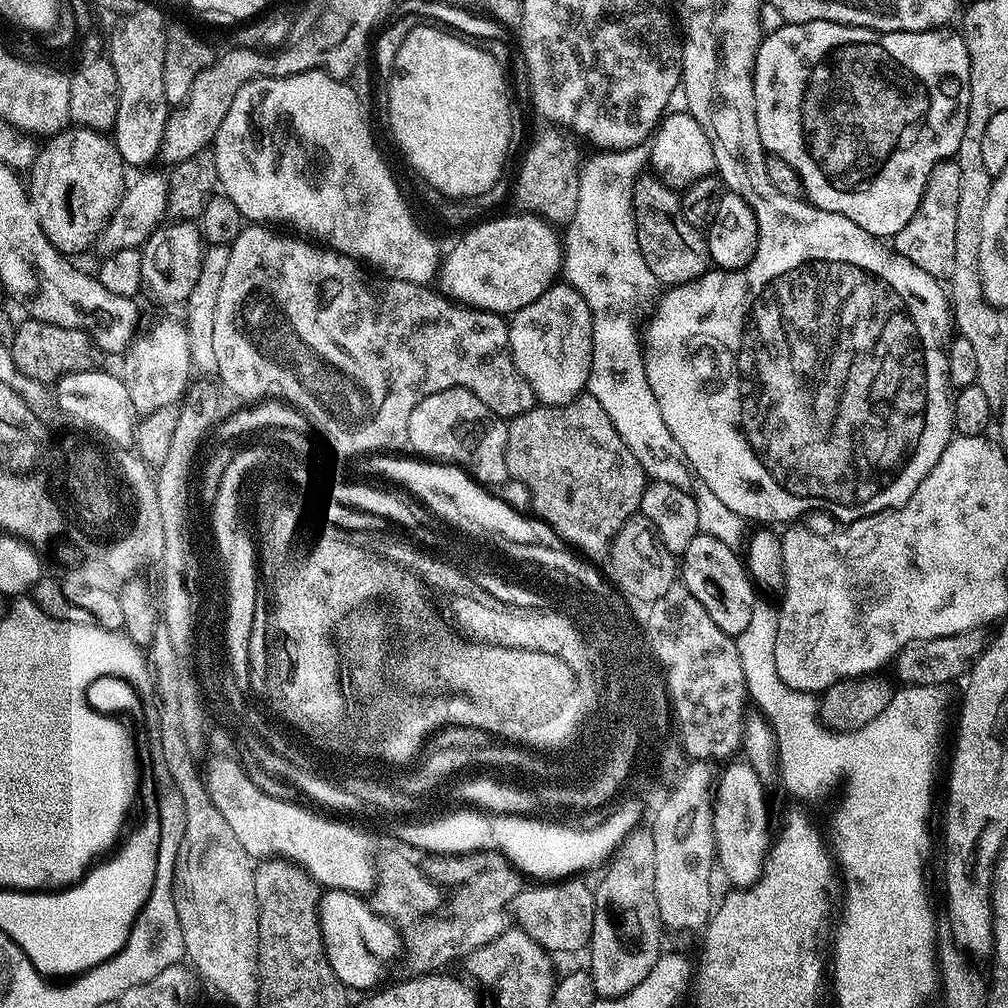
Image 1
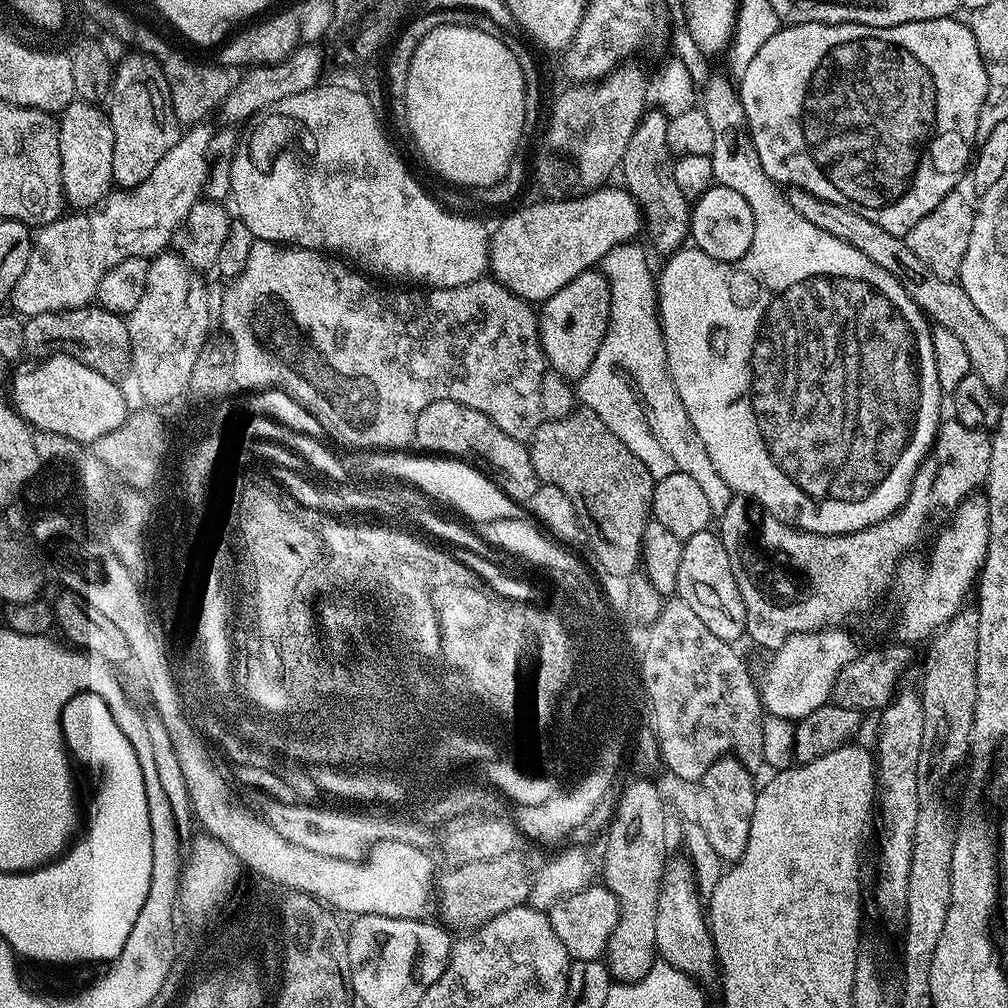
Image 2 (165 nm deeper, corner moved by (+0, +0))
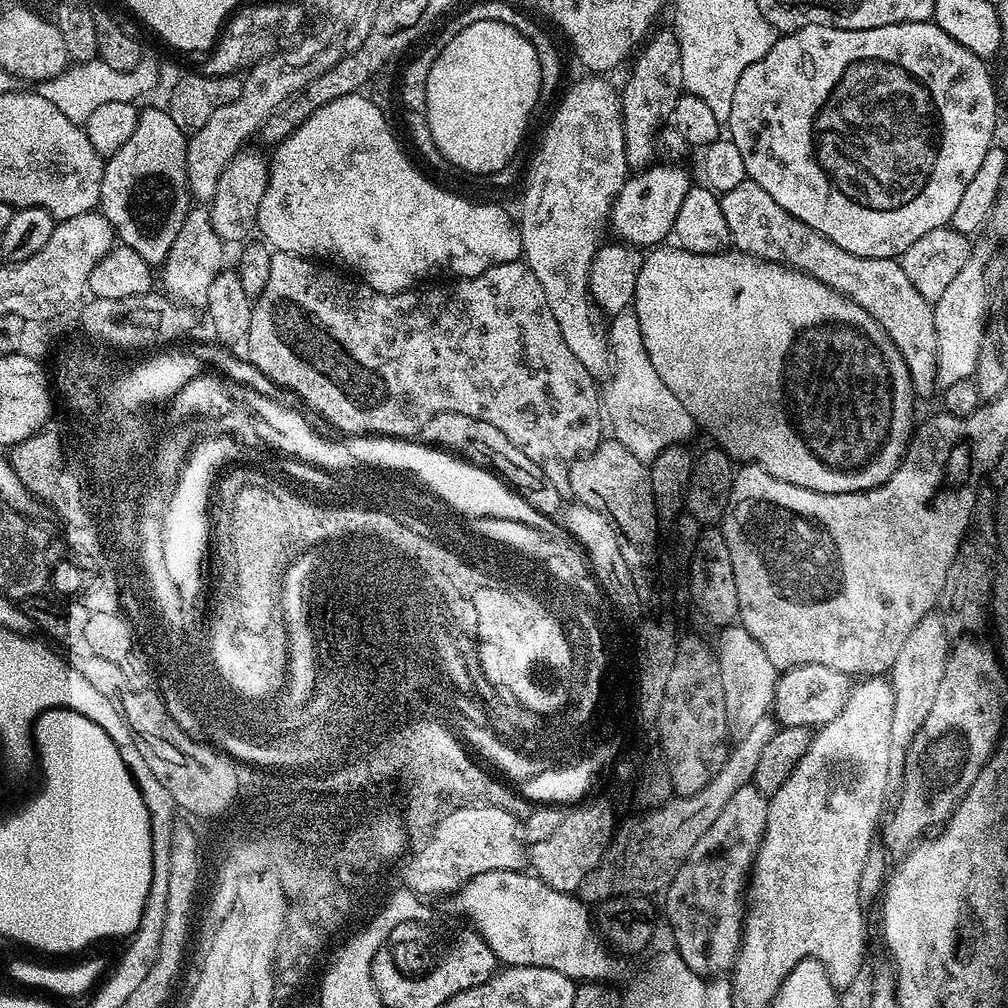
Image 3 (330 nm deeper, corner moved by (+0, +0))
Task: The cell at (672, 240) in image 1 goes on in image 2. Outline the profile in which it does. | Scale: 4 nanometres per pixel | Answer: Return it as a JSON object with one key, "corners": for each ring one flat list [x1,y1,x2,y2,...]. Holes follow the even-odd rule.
{"corners":[[659,110,645,111,644,117,636,124,634,134,630,134,626,154,622,154,618,169,619,175,624,175,623,187,646,213,646,236,648,232,653,246,663,254,679,252,690,236,690,202,682,196,674,182,674,156,668,151,666,142,668,122,669,118]]}

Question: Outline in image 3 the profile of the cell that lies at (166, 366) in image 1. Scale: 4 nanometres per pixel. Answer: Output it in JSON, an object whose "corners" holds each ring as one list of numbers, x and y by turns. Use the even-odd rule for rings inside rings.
{"corners":[[204,206,189,207,186,218,182,222,182,230,178,230,178,234,174,238,174,244,170,246,170,254,162,265,162,271,164,271,163,291,177,302,191,301,191,296,196,296,199,292,200,295,206,294,210,290,210,282,214,282,214,278,222,271,223,264,220,263,224,260,224,249,226,249,225,242,220,240,218,234,211,228,209,209]]}

